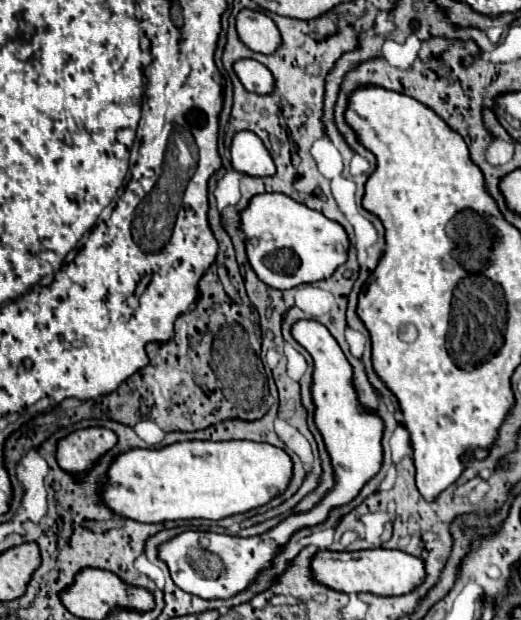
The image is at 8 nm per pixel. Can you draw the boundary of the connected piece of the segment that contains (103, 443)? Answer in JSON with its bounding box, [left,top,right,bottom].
[56,426,116,474]

